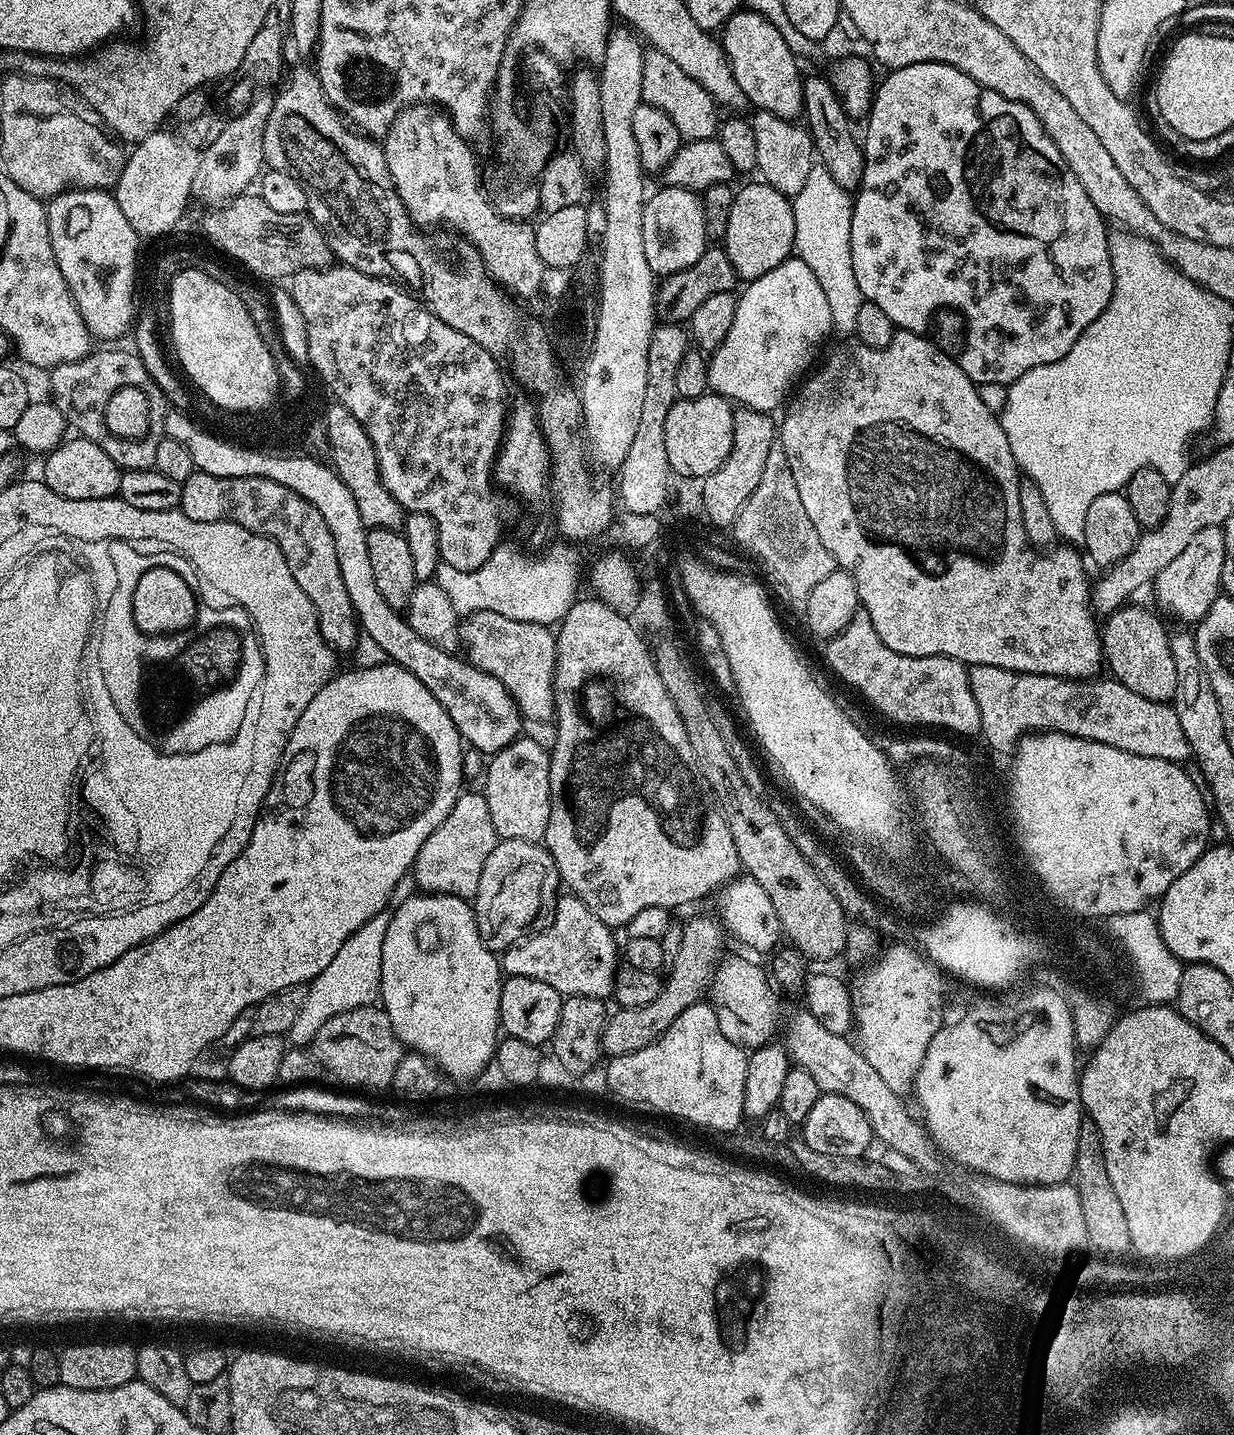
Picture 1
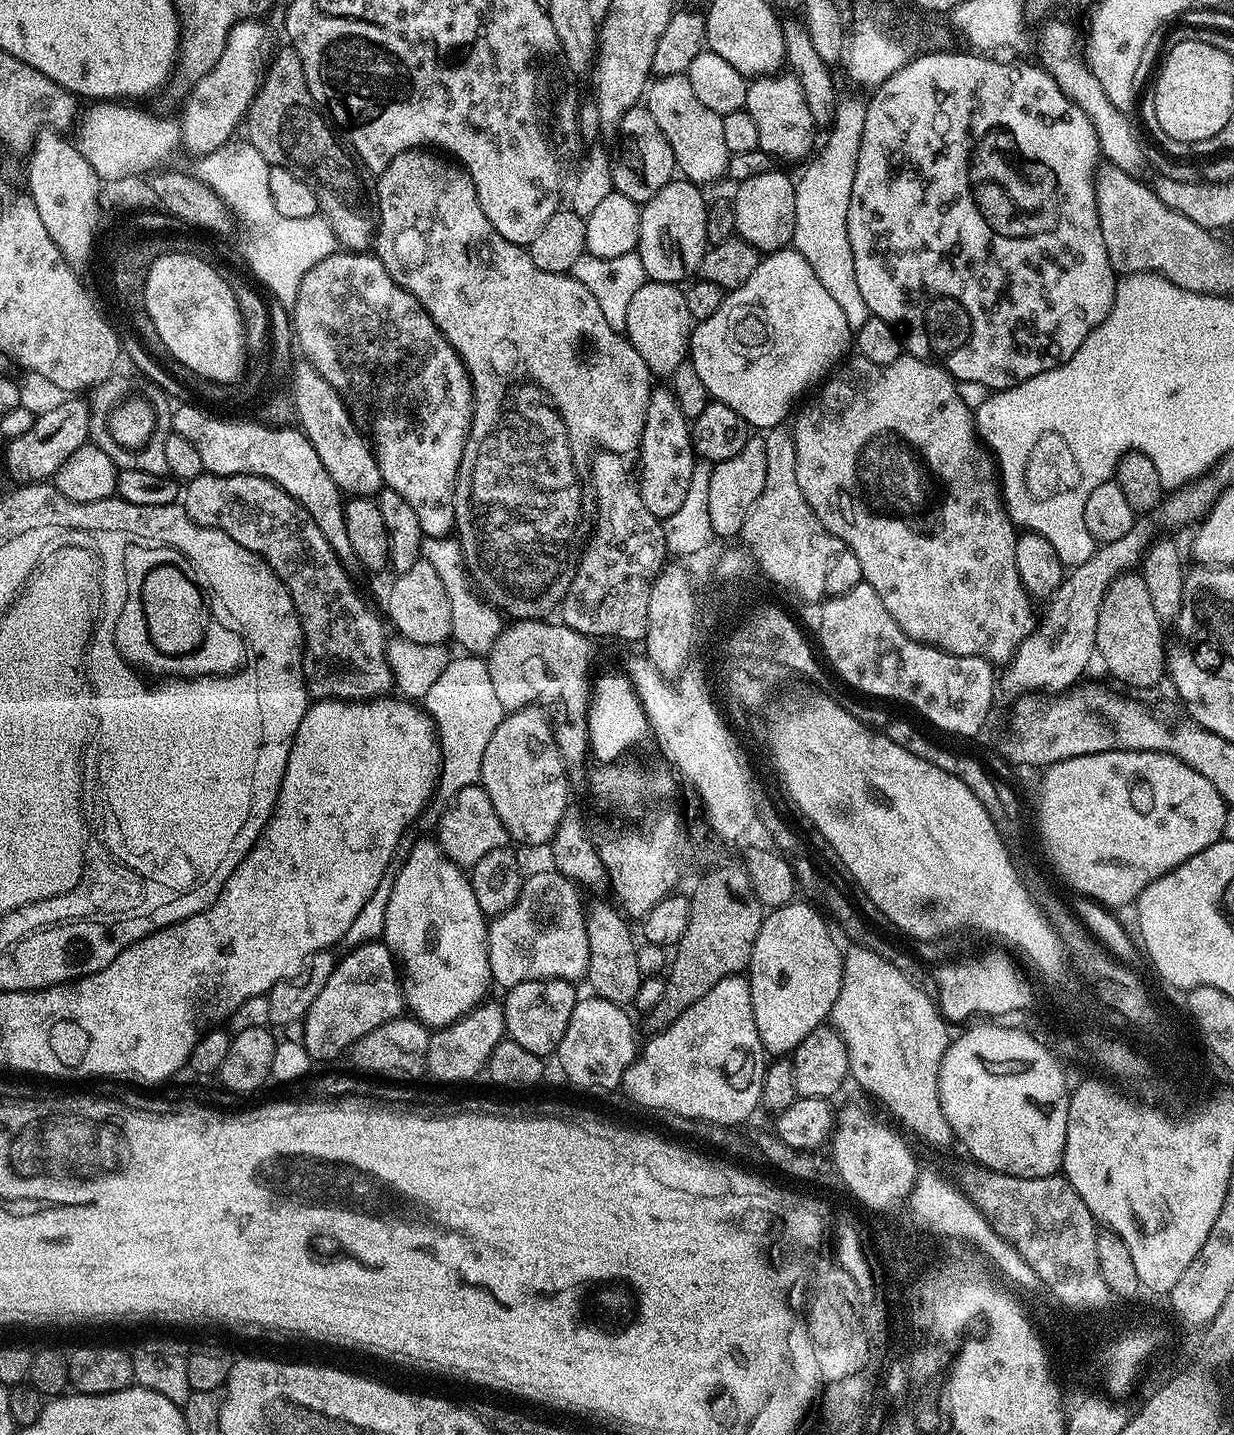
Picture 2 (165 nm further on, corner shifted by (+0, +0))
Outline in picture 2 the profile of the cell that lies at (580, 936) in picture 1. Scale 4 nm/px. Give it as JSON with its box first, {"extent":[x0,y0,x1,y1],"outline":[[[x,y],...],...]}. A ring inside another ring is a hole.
{"extent":[488,870,588,990],"outline":[[[549,870],[549,872],[536,872],[533,876],[525,875],[523,877],[520,893],[516,901],[501,912],[499,916],[495,917],[488,925],[488,957],[490,958],[490,970],[492,971],[492,979],[497,985],[501,984],[501,989],[507,990],[518,986],[518,982],[530,982],[531,980],[570,980],[573,982],[579,981],[587,973],[588,970],[588,943],[586,942],[586,922],[584,917],[586,915],[585,901],[580,901],[577,885],[569,880],[567,876],[563,876],[558,871]]]}

